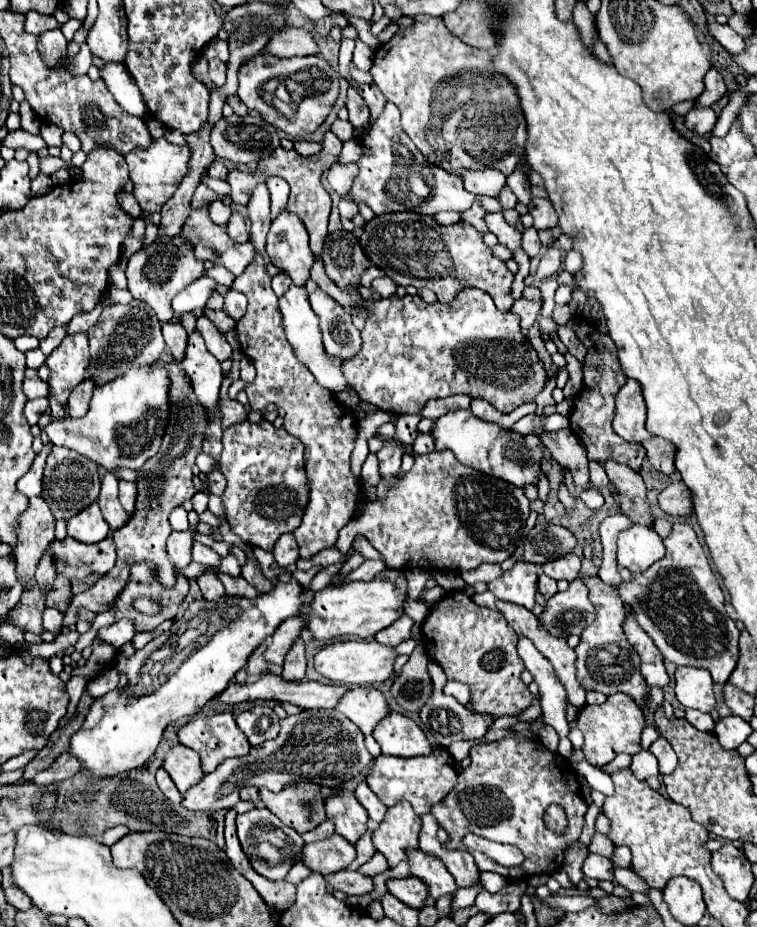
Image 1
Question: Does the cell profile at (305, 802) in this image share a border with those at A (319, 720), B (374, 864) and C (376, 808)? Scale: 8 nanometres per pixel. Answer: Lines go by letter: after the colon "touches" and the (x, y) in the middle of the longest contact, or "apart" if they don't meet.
A: touches (293, 785)
B: apart
C: apart

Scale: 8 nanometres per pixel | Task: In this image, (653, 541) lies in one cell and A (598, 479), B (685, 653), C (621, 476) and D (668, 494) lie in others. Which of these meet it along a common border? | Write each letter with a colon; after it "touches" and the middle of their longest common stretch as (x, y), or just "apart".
A: apart
B: touches (654, 562)
C: touches (642, 525)
D: apart

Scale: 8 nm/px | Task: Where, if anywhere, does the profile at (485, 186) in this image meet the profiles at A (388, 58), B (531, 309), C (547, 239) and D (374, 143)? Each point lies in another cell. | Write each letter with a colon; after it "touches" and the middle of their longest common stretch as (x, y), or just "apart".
A: touches (476, 169)
B: apart
C: apart
D: touches (468, 190)

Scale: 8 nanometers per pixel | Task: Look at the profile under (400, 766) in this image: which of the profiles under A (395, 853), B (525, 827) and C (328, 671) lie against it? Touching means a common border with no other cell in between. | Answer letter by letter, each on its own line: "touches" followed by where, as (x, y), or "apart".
A: touches (409, 802)
B: touches (446, 794)
C: apart

